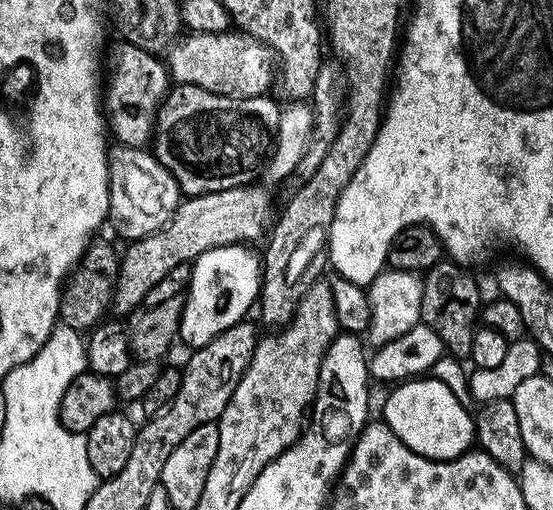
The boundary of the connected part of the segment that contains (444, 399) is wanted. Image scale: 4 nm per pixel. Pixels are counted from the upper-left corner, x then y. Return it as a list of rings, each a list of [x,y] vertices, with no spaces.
[[[424,375],[418,379],[408,379],[396,384],[383,405],[382,420],[417,455],[431,461],[452,461],[468,452],[476,444],[475,418],[472,410],[463,406],[464,402],[444,381],[434,375]]]

